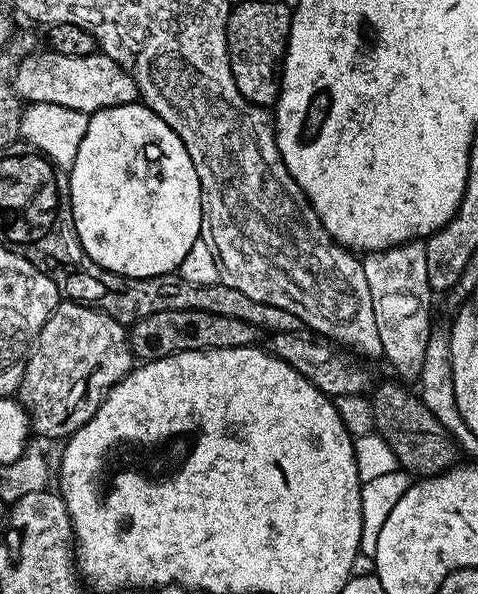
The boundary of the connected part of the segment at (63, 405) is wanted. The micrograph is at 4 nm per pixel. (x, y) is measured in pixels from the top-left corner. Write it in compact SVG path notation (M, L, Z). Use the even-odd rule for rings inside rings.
M66 299L47 317L26 361L16 397L26 408L37 436L68 439L96 415L108 391L123 381L135 365L127 326L97 307Z

